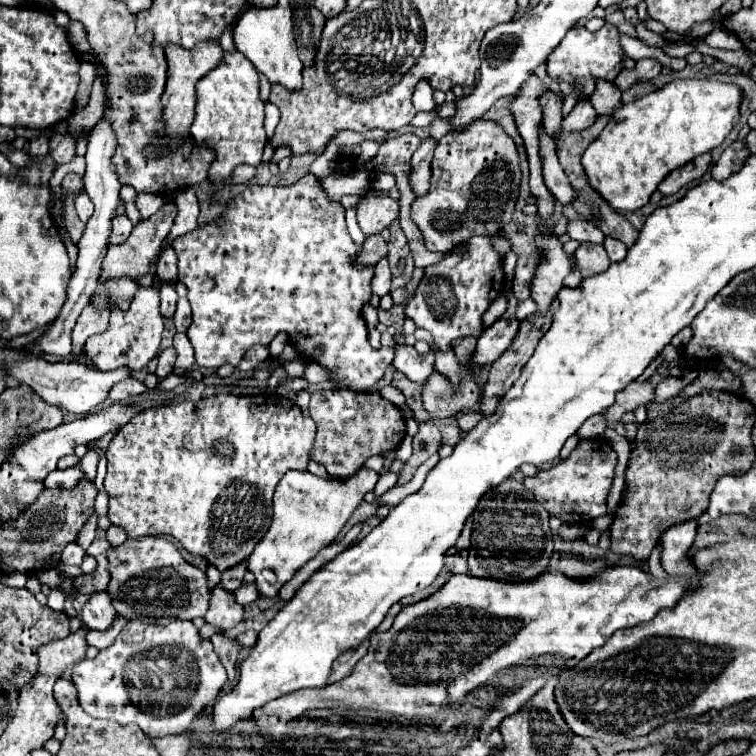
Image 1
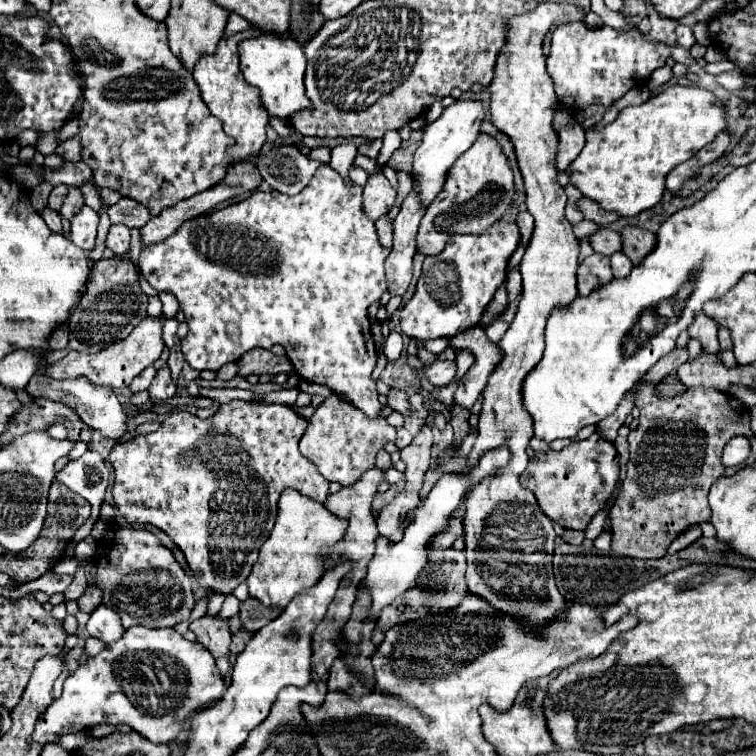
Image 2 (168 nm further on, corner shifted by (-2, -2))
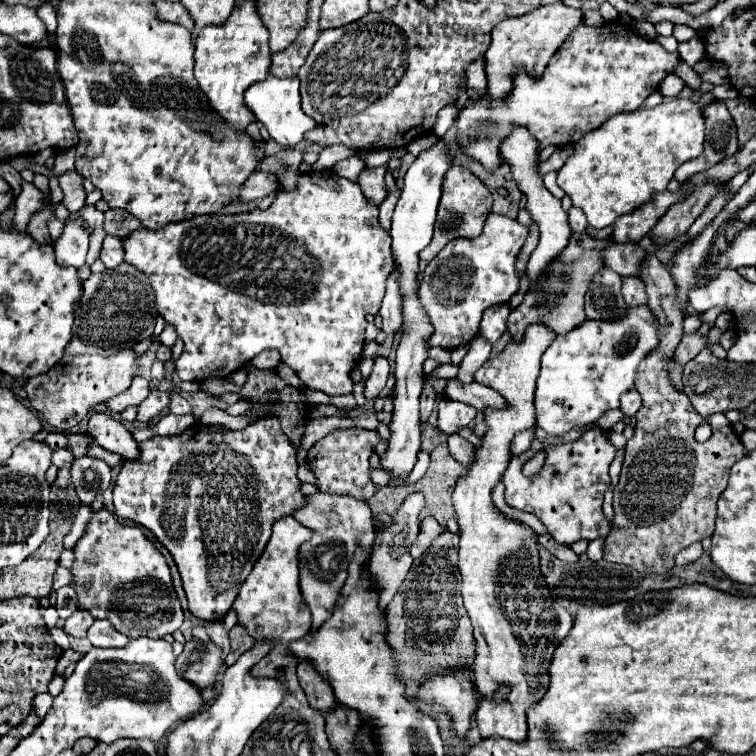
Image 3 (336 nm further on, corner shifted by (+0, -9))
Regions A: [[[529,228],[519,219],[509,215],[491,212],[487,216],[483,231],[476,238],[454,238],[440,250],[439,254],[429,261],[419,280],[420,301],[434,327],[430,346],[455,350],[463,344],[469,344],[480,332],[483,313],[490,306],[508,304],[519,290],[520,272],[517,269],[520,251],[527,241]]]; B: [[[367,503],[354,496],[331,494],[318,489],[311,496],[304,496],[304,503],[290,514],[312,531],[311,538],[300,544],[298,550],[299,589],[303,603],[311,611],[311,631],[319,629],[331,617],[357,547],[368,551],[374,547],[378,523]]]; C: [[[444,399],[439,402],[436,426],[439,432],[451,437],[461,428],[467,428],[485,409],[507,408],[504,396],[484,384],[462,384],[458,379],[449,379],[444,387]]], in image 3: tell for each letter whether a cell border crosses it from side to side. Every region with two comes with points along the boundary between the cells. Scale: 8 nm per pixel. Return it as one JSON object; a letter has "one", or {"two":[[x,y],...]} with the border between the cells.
{"A":"one","B":"one","C":{"two":[[444,398],[462,401],[480,412]]}}

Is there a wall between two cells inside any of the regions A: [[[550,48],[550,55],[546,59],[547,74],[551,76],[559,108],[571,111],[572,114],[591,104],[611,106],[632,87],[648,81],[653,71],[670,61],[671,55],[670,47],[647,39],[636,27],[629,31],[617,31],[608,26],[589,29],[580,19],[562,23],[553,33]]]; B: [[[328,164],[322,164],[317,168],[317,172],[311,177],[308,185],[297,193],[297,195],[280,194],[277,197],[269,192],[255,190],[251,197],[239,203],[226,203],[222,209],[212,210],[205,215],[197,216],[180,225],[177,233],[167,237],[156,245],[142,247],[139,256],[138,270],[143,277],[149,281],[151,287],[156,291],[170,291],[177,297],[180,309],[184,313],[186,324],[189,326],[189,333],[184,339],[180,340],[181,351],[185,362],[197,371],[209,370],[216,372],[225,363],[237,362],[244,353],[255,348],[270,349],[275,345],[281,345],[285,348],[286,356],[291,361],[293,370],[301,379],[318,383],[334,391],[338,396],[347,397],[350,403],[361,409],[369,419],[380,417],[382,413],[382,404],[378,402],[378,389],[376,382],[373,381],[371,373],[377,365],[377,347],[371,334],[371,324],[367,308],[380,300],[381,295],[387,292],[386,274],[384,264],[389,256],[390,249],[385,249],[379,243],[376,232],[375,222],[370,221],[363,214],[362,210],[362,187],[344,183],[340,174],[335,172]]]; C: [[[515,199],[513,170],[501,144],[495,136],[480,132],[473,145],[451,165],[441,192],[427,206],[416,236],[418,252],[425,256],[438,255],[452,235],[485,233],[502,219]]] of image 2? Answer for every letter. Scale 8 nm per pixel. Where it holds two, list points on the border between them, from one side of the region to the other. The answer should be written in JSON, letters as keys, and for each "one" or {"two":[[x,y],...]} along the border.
{"A":"one","B":"one","C":"one"}

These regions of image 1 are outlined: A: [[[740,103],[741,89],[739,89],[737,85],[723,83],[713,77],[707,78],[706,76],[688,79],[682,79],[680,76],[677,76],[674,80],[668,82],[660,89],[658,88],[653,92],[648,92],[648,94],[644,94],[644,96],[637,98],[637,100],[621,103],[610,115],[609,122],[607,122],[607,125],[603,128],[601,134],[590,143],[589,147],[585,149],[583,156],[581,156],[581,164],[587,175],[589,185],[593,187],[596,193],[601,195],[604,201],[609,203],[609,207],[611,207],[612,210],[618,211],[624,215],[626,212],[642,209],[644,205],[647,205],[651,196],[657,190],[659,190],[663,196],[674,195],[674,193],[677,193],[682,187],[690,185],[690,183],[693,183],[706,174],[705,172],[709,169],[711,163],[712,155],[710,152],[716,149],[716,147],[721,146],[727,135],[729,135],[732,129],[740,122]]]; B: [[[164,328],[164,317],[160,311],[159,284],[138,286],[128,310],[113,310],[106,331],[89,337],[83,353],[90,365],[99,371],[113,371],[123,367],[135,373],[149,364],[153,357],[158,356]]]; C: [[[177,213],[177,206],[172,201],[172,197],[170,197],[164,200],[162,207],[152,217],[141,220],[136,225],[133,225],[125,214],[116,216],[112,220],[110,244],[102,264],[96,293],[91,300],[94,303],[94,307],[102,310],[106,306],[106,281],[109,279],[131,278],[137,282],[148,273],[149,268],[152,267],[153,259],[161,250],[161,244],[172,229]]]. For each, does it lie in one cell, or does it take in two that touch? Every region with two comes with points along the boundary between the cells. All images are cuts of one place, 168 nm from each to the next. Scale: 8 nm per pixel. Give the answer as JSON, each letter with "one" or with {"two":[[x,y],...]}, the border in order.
{"A":{"two":[[709,153],[699,154],[684,165],[674,169],[657,186],[658,189]]},"B":"one","C":{"two":[[134,225],[122,242],[110,244]]}}

